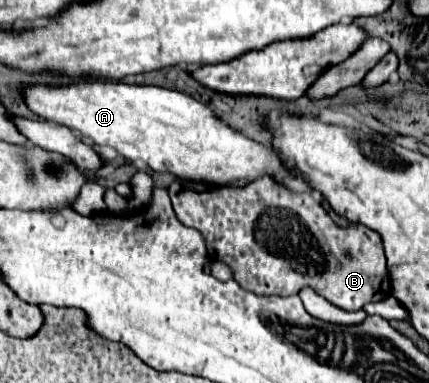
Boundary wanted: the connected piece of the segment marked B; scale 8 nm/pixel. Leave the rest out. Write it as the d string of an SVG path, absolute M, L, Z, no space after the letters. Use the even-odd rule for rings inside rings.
M263 177L241 191L233 191L175 179L169 185L169 197L181 223L203 235L213 259L227 263L225 267L211 261L211 275L219 281L231 281L235 271L235 281L243 289L261 295L297 295L303 287L311 287L309 295L303 295L309 315L337 325L361 323L367 317L365 311L359 311L365 303L391 295L381 237L361 225L337 227L323 209L321 197L303 181L301 189L295 189ZM383 281L385 289L381 289Z

